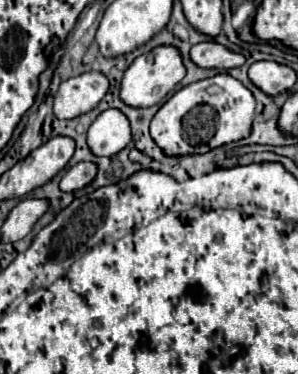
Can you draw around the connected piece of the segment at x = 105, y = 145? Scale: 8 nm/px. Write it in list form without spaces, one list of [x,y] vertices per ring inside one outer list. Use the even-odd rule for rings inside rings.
[[[120,109],[102,111],[88,129],[88,147],[94,155],[116,155],[130,139],[130,121]]]

